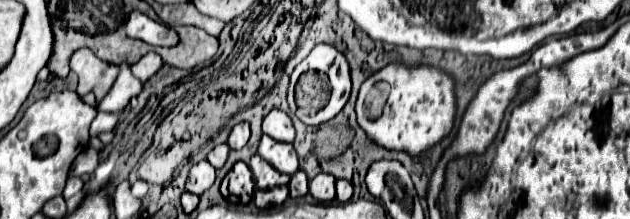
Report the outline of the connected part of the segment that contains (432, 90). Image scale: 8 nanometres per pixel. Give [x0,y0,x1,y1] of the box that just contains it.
[358,63,456,157]

